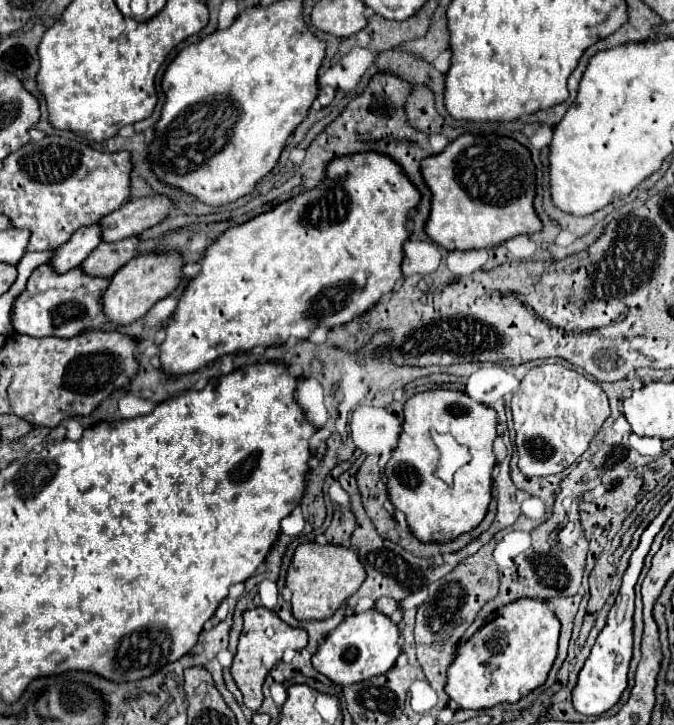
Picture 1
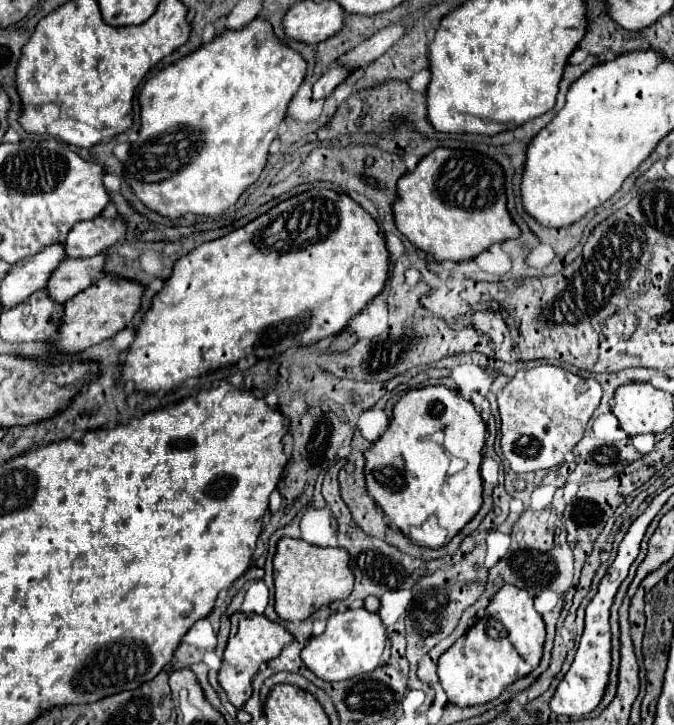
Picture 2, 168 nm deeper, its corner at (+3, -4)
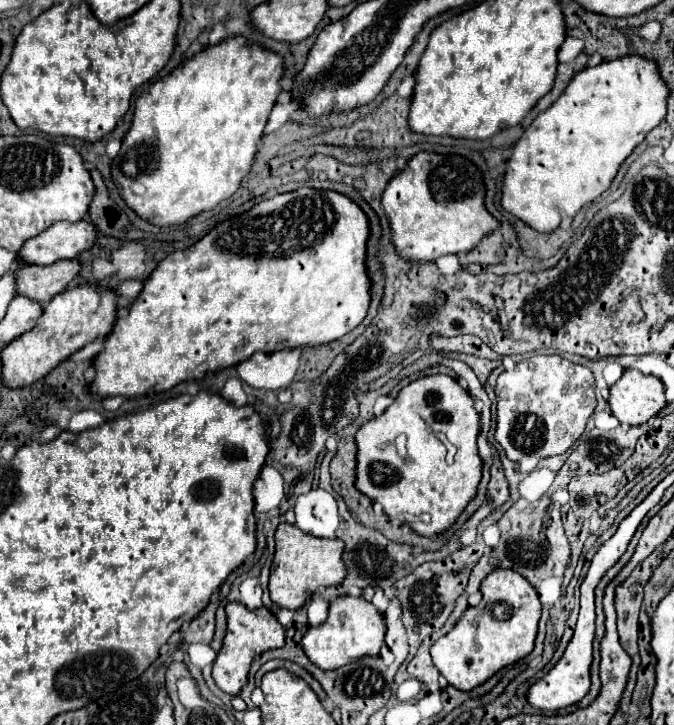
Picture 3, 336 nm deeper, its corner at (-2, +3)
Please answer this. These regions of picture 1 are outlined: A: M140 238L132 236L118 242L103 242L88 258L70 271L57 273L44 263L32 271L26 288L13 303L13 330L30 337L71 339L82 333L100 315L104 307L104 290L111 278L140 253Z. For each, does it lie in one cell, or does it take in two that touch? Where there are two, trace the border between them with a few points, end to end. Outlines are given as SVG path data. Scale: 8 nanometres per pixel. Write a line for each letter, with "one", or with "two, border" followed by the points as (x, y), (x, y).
A: two, border (78, 266), (87, 273), (108, 276), (110, 278)

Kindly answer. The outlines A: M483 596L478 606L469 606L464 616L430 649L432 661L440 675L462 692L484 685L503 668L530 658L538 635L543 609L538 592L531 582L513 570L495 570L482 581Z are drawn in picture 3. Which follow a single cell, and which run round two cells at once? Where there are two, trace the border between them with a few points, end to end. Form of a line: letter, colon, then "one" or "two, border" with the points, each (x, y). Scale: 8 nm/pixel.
A: one

